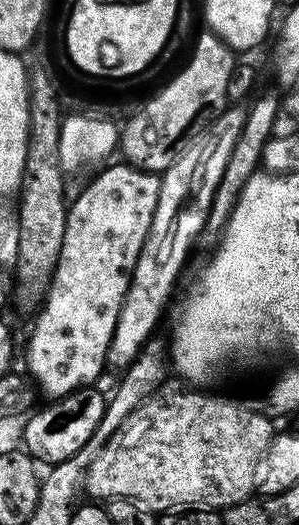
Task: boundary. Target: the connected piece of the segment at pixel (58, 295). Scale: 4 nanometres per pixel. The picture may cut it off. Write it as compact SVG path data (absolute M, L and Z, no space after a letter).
M108 165L67 206L64 243L61 244L59 262L42 307L34 319L35 328L27 342L27 370L38 393L47 400L58 400L73 394L80 388L90 387L108 369L107 353L117 328L129 292L134 268L145 244L150 225L158 204L160 175L150 170L139 170L136 166Z

